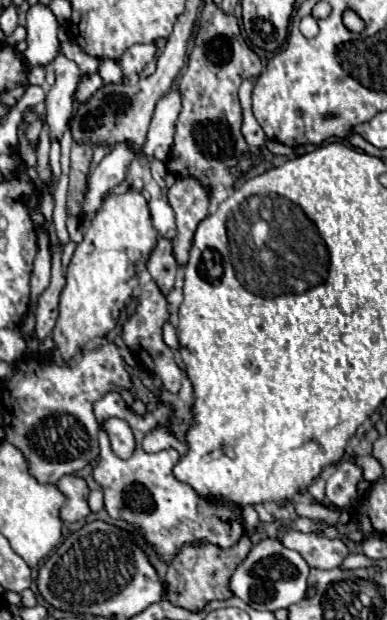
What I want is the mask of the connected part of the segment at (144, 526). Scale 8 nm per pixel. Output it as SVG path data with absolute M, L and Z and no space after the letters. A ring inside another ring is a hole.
M108 392L94 402L94 414L98 422L104 422L112 416L126 420L136 436L136 450L132 458L122 460L112 452L108 434L100 430L100 460L94 468L94 480L104 490L104 508L110 518L124 520L136 526L140 536L144 536L144 540L160 554L164 562L170 562L184 544L214 544L220 548L230 548L242 538L244 526L240 510L236 506L216 506L214 500L200 498L188 484L182 484L172 476L172 468L180 460L180 454L176 450L162 450L156 454L148 454L142 450L142 438L150 430L160 424L170 426L168 406L158 406L156 410L138 416L132 408L126 406L118 392ZM222 510L228 510L228 520L218 518Z

